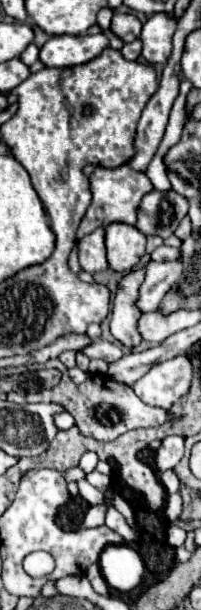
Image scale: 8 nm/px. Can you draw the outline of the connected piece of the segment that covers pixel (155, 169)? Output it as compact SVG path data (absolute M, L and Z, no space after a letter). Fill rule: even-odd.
M154 155L154 159L148 165L146 175L158 191L168 191L170 189L170 179L168 179L164 167L162 167L162 155Z

